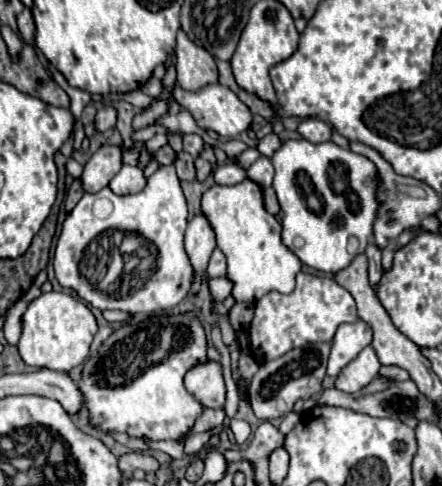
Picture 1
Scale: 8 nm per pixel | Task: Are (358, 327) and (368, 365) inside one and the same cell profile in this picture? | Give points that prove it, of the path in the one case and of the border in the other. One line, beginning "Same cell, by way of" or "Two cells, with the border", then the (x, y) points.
Two cells, with the border (335, 377), (364, 348), (371, 346)

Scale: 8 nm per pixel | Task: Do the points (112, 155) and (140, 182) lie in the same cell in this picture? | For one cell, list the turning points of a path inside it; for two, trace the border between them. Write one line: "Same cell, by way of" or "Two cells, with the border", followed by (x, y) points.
Two cells, with the border (108, 186), (108, 184), (112, 181), (112, 178), (122, 169), (122, 166), (124, 164)

